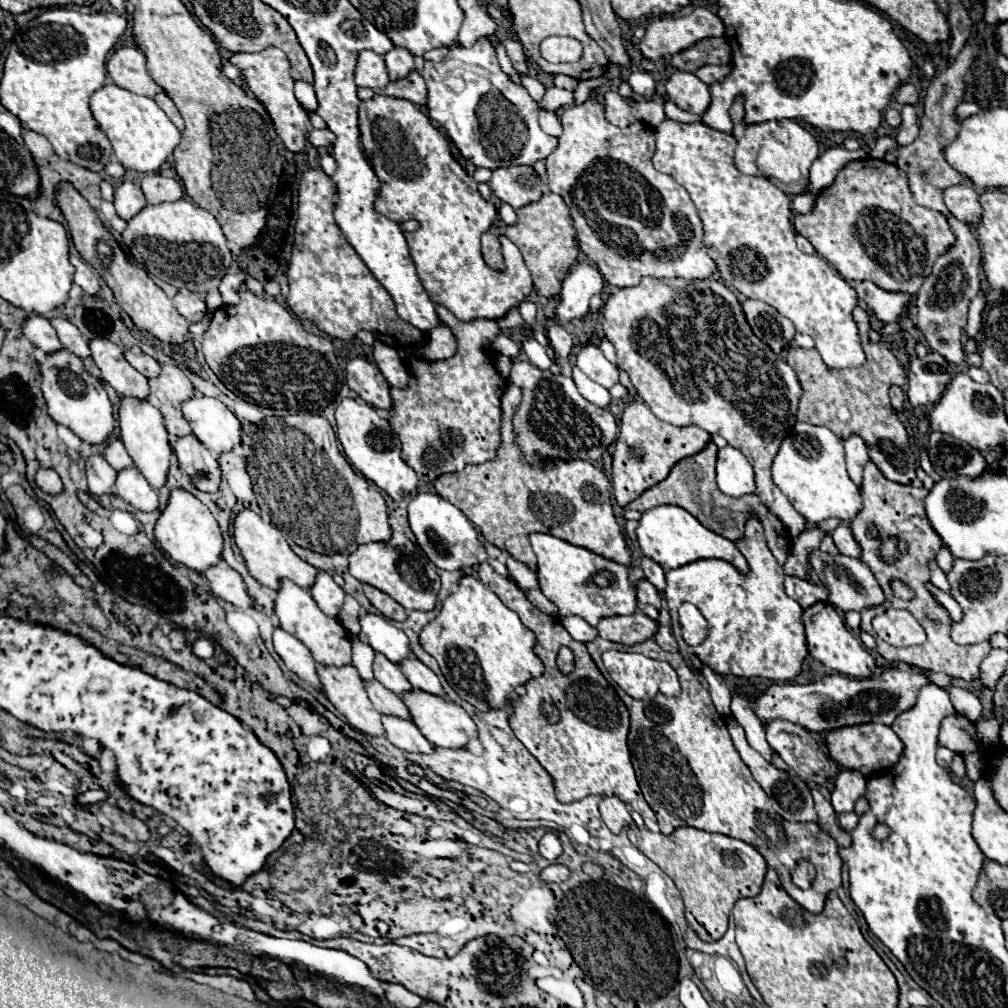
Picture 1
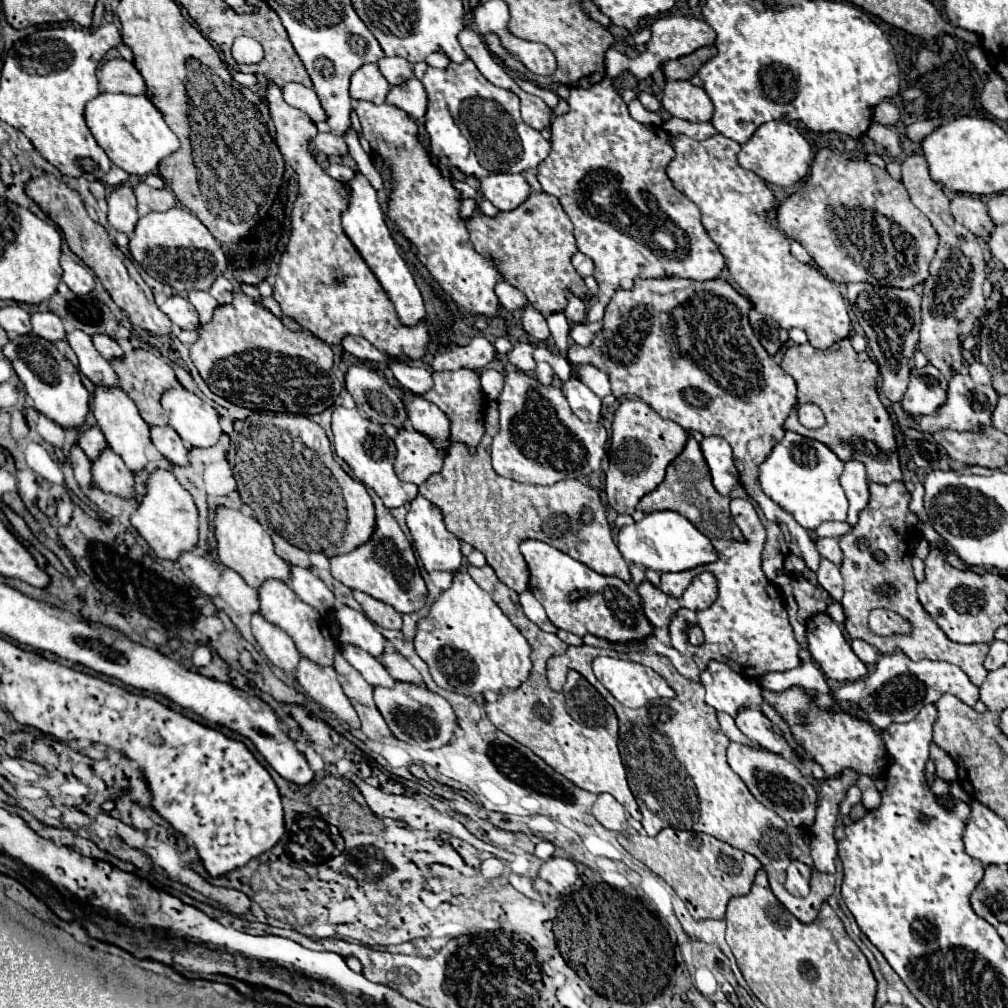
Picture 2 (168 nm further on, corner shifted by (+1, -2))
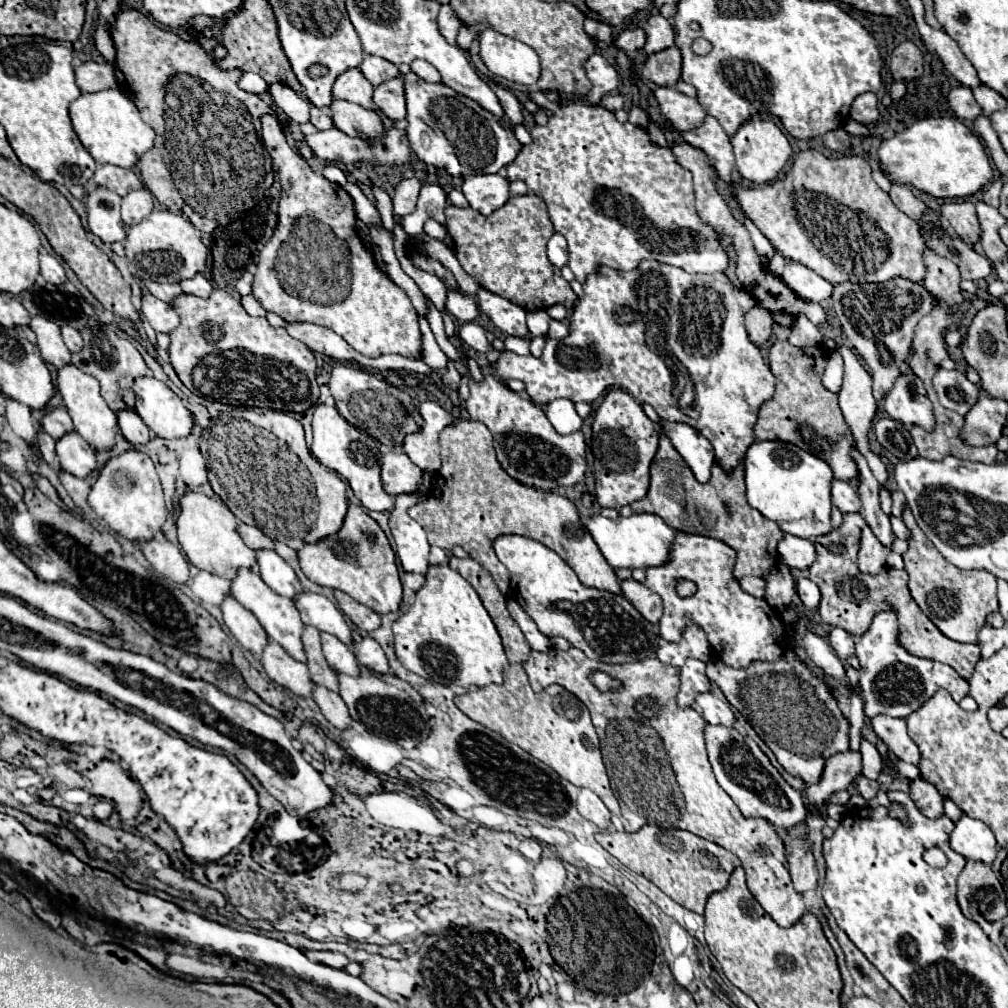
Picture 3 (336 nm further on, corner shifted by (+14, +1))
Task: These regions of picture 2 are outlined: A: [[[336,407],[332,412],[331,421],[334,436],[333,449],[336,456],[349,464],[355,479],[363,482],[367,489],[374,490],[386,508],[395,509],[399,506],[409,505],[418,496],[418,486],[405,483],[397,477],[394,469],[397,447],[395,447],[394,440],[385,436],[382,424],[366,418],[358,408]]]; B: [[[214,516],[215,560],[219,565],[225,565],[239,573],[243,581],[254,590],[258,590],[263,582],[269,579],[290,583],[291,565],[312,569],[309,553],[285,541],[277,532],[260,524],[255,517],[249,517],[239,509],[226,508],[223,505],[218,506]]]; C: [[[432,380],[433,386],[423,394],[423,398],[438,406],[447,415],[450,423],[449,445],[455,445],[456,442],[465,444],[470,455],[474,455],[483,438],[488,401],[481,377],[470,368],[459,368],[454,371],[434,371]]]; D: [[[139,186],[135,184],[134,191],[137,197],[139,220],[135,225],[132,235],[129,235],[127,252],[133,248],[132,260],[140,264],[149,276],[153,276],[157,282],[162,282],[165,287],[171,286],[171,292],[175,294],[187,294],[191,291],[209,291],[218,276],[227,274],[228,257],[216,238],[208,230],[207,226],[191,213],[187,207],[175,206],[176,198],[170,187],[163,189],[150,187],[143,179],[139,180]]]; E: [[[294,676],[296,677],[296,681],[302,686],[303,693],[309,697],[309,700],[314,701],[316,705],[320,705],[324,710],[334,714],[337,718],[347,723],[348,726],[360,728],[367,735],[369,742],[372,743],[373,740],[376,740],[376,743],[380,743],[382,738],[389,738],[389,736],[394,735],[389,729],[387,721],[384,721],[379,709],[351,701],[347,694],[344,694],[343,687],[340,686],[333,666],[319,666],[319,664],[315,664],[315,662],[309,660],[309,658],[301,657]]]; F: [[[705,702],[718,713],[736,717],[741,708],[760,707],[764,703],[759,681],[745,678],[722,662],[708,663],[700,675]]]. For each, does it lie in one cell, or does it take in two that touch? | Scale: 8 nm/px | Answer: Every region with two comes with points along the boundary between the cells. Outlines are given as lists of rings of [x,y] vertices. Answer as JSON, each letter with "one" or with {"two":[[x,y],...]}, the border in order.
{"A":"one","B":{"two":[[272,531],[270,536],[274,550],[292,564]]},"C":"one","D":{"two":[[175,206],[163,211],[154,210],[140,216]]},"E":{"two":[[352,701],[351,705],[358,716],[360,727]]},"F":"one"}

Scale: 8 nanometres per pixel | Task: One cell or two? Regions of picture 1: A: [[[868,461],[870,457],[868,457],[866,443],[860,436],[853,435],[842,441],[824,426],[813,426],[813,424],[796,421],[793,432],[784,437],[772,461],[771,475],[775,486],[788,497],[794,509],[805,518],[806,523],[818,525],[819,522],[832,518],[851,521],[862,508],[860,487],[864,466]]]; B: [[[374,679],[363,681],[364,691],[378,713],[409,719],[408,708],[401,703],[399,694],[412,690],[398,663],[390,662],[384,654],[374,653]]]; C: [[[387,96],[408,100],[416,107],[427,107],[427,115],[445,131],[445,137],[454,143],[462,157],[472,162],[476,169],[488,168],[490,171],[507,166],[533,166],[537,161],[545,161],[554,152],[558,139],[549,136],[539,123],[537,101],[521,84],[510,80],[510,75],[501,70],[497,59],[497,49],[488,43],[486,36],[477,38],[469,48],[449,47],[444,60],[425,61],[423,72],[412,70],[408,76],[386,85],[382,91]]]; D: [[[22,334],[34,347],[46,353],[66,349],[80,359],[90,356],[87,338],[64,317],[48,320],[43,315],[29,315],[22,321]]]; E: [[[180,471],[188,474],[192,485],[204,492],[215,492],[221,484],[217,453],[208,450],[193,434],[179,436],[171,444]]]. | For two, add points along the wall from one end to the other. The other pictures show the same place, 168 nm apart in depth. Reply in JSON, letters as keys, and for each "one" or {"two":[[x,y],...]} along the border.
{"A":{"two":[[843,441],[847,475],[859,487]]},"B":{"two":[[374,679],[386,687],[398,695]]},"C":{"two":[[421,73],[427,90],[425,105]]},"D":{"two":[[49,320],[49,324],[63,348]]},"E":"one"}

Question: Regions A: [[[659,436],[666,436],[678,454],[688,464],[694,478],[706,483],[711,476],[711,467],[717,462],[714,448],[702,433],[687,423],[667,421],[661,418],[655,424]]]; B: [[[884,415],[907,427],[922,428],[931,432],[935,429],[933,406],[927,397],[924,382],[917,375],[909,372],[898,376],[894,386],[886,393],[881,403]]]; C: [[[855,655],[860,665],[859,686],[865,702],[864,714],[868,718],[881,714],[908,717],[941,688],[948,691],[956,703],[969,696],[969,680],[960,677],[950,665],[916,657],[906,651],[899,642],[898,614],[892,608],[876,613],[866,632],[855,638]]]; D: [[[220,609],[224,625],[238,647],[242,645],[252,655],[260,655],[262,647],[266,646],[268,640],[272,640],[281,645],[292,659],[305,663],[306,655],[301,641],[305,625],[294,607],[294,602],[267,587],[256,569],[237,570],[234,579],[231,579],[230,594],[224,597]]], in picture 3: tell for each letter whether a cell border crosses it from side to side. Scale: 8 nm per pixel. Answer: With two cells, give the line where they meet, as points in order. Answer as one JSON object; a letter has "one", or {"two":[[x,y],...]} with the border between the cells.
{"A":"one","B":"one","C":"one","D":{"two":[[230,594],[257,620],[269,639]]}}

